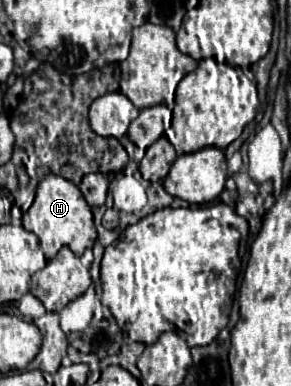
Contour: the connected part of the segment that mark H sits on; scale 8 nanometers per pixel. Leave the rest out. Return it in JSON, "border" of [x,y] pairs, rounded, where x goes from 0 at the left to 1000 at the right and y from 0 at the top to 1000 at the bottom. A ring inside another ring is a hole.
{"border":[[[162,453],[127,479],[120,521],[100,536],[100,547],[79,557],[79,588],[134,614],[141,645],[162,671],[182,671],[216,635],[230,635],[265,666],[278,666],[285,650],[320,640],[333,619],[333,598],[320,583],[320,552],[299,521],[285,516],[271,484],[203,453]]]}

